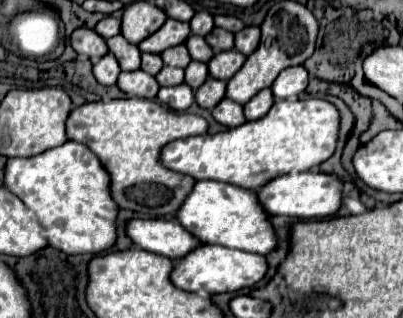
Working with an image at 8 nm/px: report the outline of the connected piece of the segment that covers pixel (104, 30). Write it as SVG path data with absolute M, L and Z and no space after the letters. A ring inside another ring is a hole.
M105 16L97 22L95 26L95 32L101 34L103 38L111 38L111 36L117 36L119 34L119 28L121 28L121 20L119 16Z

